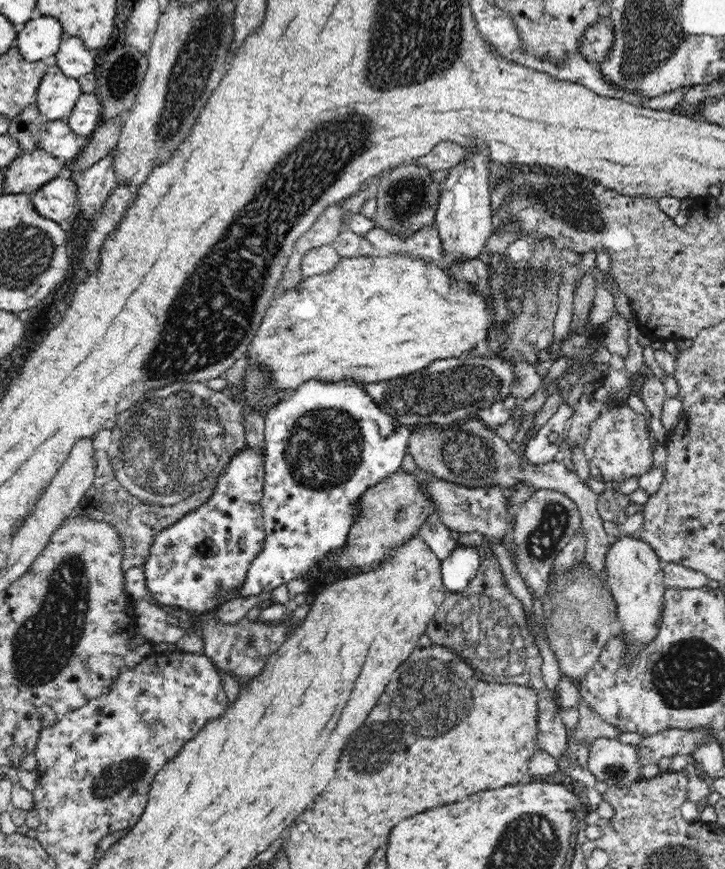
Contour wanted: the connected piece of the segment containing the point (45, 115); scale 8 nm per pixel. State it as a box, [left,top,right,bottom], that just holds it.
[35,66,82,121]

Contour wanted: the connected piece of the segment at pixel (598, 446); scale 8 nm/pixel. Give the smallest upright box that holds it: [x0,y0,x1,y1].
[584,399,655,483]

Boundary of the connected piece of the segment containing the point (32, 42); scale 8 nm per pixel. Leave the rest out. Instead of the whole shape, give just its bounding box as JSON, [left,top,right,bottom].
[14,15,63,62]

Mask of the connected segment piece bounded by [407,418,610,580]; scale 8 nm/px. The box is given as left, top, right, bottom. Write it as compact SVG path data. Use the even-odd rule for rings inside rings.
M478 418L467 419L444 427L412 427L408 438L408 449L418 469L429 476L456 483L465 487L500 486L504 489L523 482L535 489L550 489L566 494L578 507L581 514L581 529L586 537L585 560L601 580L605 579L605 558L610 548L610 536L602 527L602 517L596 509L598 495L588 485L582 483L574 470L569 470L563 463L532 465L524 459L523 453L517 452L511 444L496 435L493 428Z

